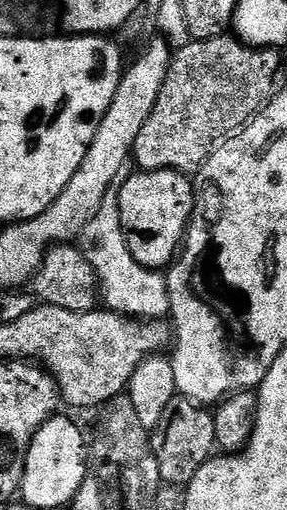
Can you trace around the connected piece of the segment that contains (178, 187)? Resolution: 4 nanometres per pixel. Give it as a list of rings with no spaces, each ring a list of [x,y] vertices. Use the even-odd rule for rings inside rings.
[[[139,170],[136,173],[136,176],[129,177],[130,175],[128,175],[118,185],[120,188],[117,188],[121,226],[127,234],[127,245],[133,258],[137,258],[137,262],[141,262],[141,266],[163,270],[176,259],[186,237],[187,225],[190,224],[191,215],[195,209],[195,186],[184,173],[173,170],[157,170],[156,172]]]

